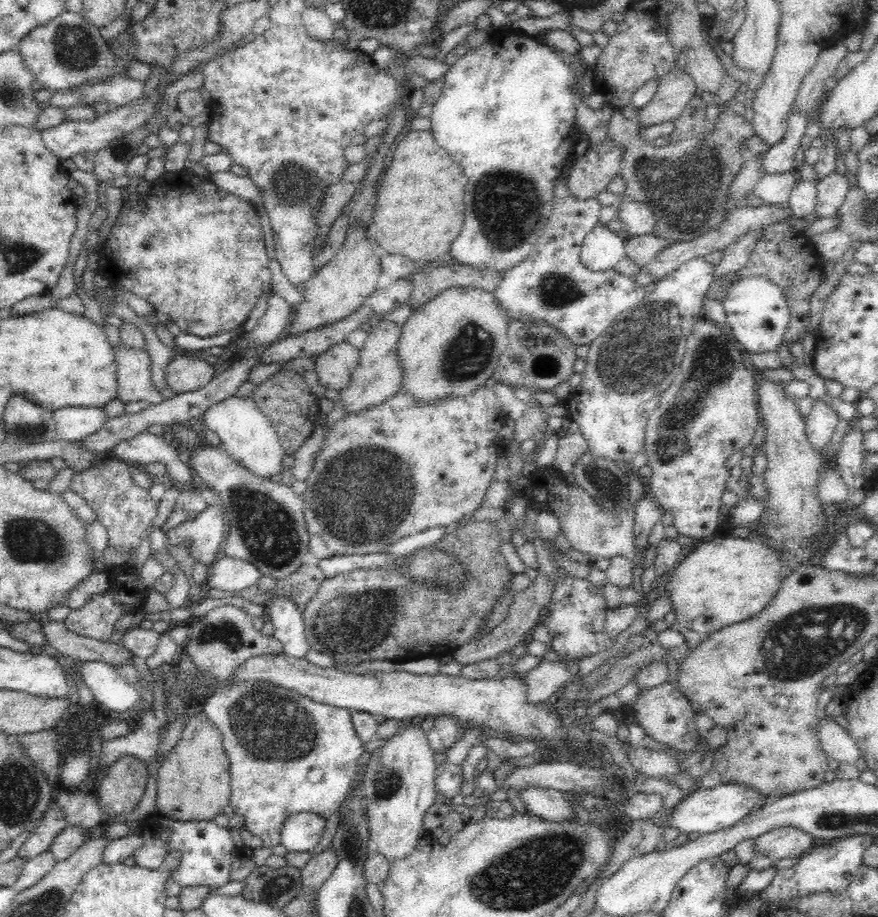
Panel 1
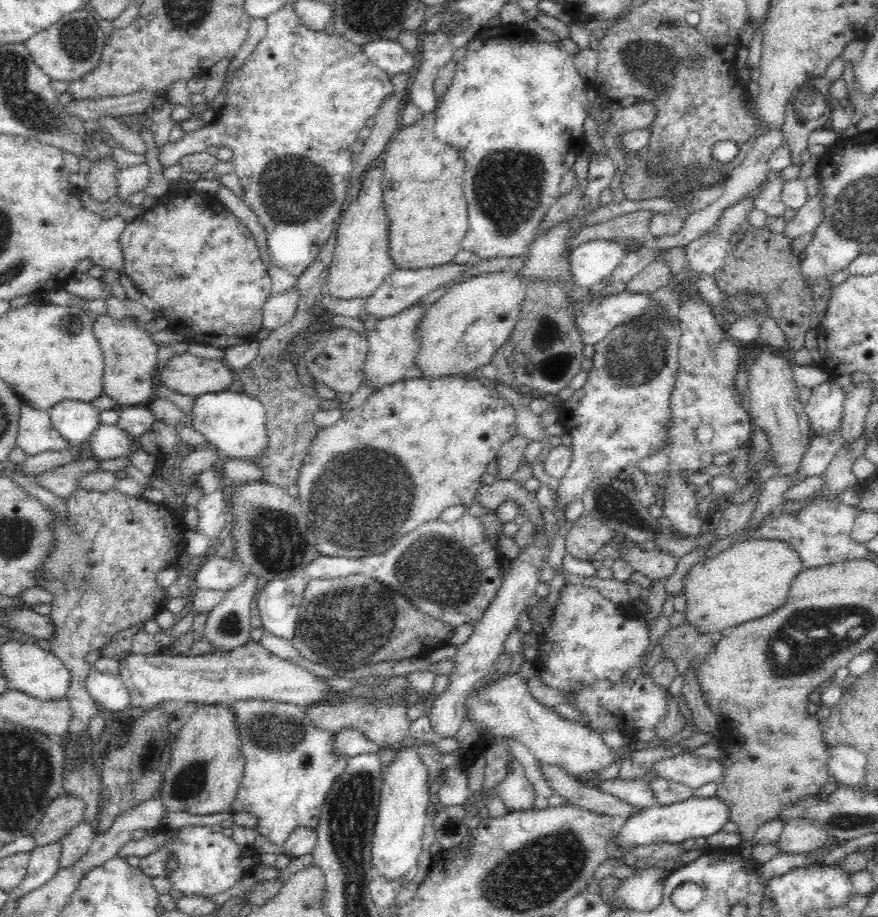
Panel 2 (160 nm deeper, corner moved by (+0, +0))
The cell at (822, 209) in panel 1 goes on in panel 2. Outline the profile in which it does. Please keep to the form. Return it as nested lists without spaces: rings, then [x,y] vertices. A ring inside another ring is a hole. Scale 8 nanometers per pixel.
[[[816,196],[807,200],[792,221],[786,223],[783,232],[786,239],[796,240],[805,234],[812,234],[815,228],[823,220],[822,201]]]

